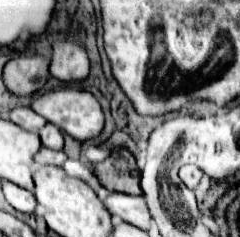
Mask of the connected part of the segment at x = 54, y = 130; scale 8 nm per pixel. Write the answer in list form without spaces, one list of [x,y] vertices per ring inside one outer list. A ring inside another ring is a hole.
[[[45,124],[41,130],[39,130],[39,138],[43,142],[43,146],[51,148],[51,150],[61,150],[63,148],[63,136],[61,136],[61,130],[55,126],[55,124]]]

